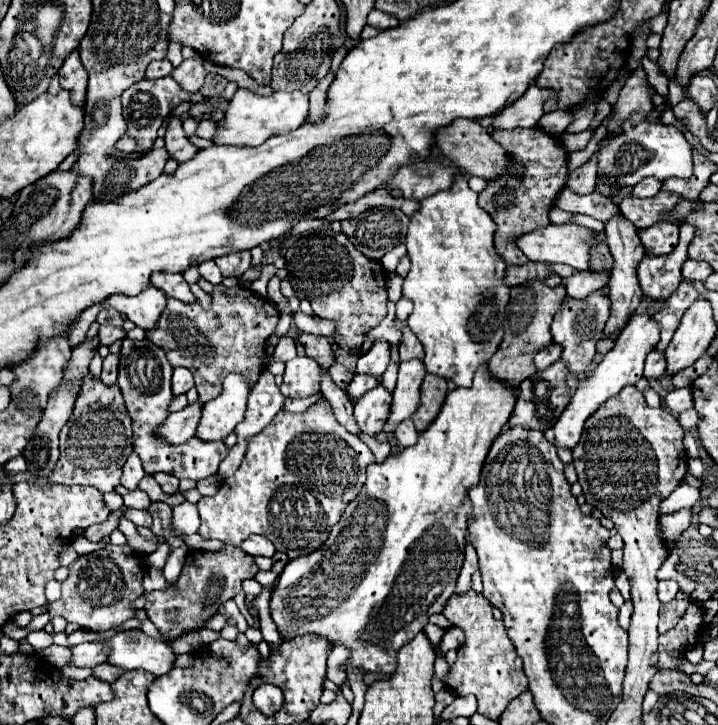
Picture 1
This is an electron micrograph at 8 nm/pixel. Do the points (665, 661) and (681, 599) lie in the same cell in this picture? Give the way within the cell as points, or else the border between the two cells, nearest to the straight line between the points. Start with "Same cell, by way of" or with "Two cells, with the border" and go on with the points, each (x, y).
Two cells, with the border (659, 634), (665, 634), (676, 627), (691, 601)

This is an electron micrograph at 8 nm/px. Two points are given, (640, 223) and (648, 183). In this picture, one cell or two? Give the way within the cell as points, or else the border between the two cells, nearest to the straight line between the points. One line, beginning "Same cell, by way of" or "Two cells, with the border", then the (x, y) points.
Two cells, with the border (630, 195), (634, 198), (646, 199), (655, 196), (656, 194), (658, 194), (658, 192), (660, 192), (661, 189)

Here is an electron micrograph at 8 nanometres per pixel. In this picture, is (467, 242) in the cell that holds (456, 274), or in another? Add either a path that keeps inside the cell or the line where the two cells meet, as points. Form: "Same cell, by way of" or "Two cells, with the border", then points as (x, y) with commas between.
Same cell, by way of (455, 268), (469, 254)

